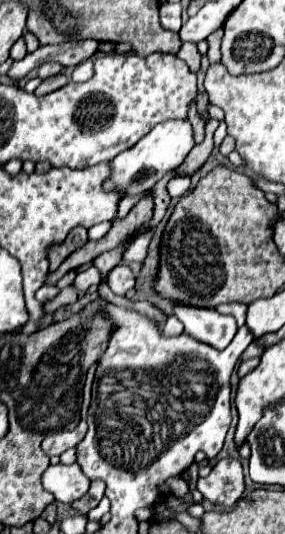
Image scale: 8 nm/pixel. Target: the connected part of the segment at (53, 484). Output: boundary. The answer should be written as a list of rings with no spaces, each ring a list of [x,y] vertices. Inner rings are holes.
[[[78,463],[72,465],[50,465],[42,475],[42,485],[48,489],[56,501],[72,503],[86,495],[90,479],[82,473]]]

